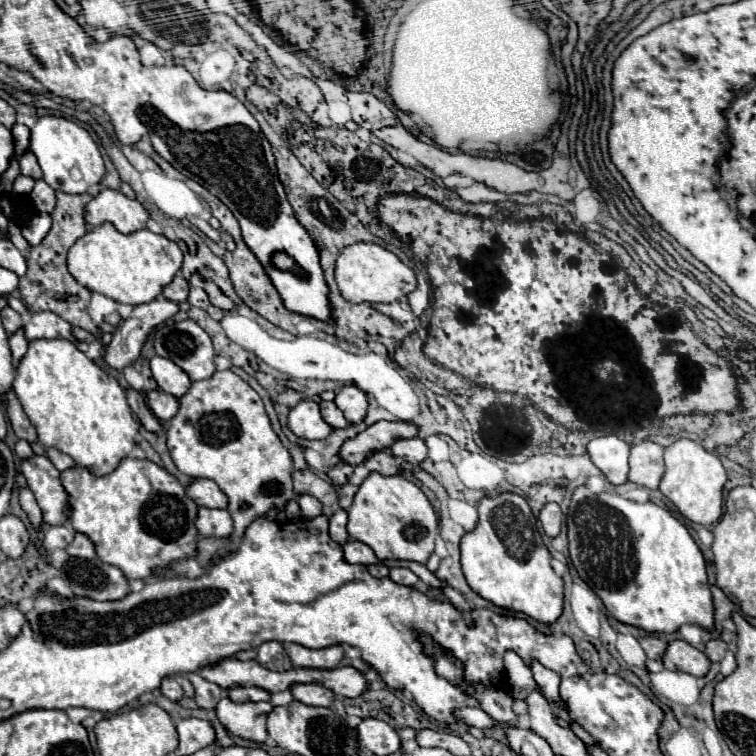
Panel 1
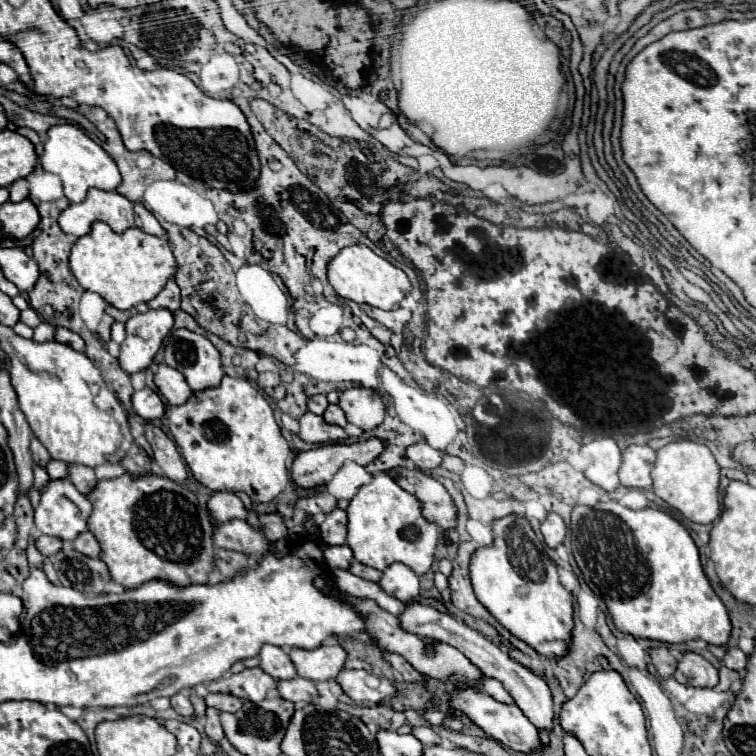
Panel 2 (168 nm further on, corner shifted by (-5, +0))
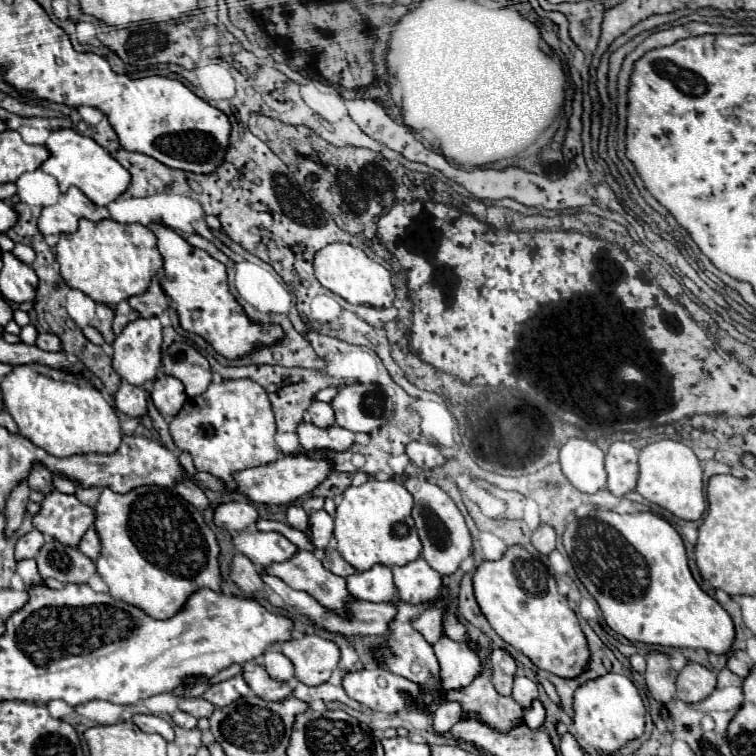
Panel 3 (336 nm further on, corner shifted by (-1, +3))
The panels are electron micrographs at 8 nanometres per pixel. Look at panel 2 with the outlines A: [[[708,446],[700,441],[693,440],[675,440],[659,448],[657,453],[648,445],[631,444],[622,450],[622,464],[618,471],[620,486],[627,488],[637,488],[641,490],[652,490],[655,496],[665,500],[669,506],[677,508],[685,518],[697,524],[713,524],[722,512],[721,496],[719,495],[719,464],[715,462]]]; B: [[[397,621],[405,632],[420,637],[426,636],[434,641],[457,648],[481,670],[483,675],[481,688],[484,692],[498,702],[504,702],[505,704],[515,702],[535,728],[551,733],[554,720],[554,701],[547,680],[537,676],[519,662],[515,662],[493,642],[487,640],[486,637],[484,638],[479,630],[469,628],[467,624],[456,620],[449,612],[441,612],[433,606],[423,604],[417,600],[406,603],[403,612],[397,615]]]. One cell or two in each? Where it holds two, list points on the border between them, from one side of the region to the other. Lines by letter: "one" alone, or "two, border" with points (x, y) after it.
A: two, border (656, 453), (649, 475), (652, 482), (651, 489)
B: two, border (483, 677), (496, 678), (514, 701)

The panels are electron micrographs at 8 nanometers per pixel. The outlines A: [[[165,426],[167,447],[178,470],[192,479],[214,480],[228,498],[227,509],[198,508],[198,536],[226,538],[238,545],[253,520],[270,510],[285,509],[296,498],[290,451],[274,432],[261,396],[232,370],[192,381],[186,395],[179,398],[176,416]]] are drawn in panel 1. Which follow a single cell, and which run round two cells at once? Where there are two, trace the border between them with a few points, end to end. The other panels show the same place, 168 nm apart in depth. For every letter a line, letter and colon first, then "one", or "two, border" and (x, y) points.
A: two, border (227, 508), (232, 520), (232, 531), (229, 534), (229, 538)

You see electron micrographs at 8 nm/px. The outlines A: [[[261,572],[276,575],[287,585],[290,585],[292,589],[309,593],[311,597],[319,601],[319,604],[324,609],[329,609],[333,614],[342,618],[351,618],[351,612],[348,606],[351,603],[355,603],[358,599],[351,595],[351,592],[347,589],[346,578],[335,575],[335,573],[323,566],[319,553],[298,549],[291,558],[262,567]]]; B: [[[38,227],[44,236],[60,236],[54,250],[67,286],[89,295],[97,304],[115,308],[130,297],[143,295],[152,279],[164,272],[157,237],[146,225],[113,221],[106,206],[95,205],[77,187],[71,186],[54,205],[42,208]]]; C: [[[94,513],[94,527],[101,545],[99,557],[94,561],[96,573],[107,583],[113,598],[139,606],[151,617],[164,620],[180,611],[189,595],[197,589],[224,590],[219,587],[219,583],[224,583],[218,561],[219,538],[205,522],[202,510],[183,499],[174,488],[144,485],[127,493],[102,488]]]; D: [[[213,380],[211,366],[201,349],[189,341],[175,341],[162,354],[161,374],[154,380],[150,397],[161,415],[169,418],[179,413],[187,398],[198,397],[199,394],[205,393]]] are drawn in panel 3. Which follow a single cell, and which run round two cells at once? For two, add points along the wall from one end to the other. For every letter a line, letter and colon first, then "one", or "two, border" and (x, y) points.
A: one
B: two, border (110, 218), (95, 221), (83, 217), (73, 232), (59, 235)
C: one
D: two, border (161, 373), (174, 376), (183, 385), (184, 392), (188, 397)

